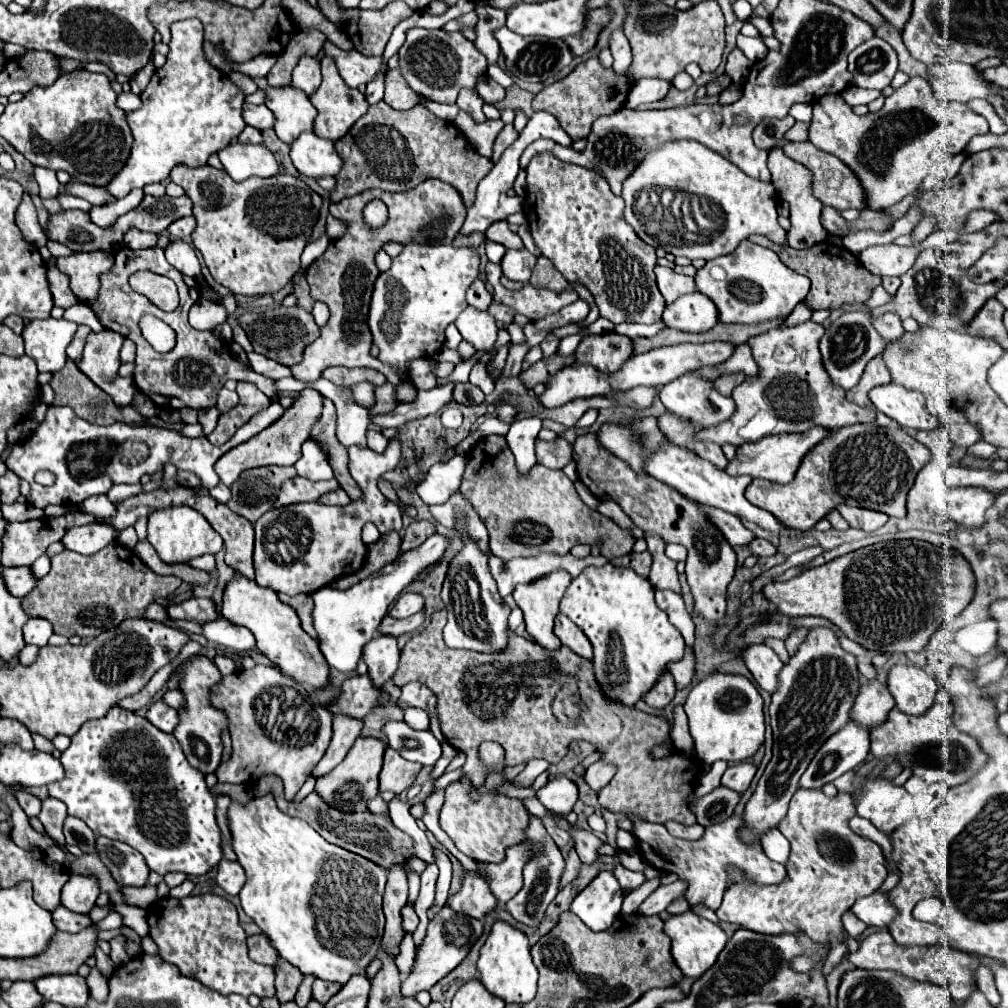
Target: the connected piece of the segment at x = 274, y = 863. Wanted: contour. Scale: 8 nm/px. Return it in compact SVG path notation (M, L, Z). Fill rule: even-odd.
M272 794L252 798L246 806L232 802L228 820L232 848L238 856L238 864L246 872L246 884L240 892L242 908L258 924L262 934L268 936L278 956L296 966L304 976L310 974L340 986L344 986L354 974L362 974L376 958L384 934L382 894L386 886L386 870L326 842L312 826L308 826L308 822L280 812Z

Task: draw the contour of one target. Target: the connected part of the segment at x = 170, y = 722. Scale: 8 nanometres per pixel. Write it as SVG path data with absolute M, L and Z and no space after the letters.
M164 700L154 702L154 704L148 708L146 718L148 718L156 728L160 728L162 732L174 732L176 724L178 724L178 712L176 712L174 708L170 708L168 704L164 704Z

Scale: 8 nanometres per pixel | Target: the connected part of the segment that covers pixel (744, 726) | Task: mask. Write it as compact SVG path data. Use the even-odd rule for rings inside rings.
M714 672L706 676L700 684L696 684L688 694L684 712L688 714L690 736L694 740L694 750L698 758L706 764L714 764L718 760L742 762L752 758L756 750L764 744L762 706L764 700L758 688L744 676Z

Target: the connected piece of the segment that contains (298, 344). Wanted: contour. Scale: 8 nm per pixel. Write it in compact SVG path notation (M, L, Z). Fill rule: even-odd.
M276 306L276 308L264 310L264 312L258 312L258 314L246 312L238 318L238 322L244 328L244 332L248 334L248 340L252 344L254 352L264 354L266 358L270 358L278 364L284 364L284 366L298 364L302 360L304 348L308 344L312 344L320 334L320 328L316 326L312 314L300 306L292 306L292 308Z

